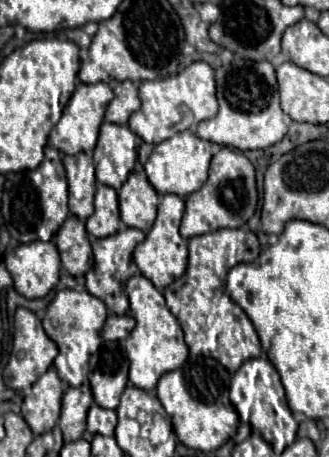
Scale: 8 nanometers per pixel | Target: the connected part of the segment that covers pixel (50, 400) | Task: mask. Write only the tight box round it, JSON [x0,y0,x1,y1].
[22,366,64,436]

